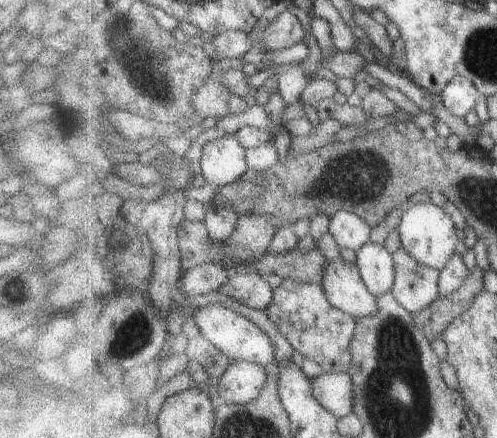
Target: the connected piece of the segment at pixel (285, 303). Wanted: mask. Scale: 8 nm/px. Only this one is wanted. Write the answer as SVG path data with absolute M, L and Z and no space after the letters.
M283 278L281 284L273 290L273 300L266 312L279 326L292 348L302 356L313 358L325 373L349 372L356 320L329 303L322 285Z

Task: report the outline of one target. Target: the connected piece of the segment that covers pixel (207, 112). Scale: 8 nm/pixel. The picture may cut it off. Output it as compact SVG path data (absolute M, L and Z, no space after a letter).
M212 79L191 96L191 106L193 112L199 112L199 116L219 120L230 114L231 96L234 94L230 88Z

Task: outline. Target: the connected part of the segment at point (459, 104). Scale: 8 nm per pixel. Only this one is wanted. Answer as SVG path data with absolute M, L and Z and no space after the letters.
M458 75L437 97L450 114L464 118L465 114L474 110L480 96L480 91L469 78Z

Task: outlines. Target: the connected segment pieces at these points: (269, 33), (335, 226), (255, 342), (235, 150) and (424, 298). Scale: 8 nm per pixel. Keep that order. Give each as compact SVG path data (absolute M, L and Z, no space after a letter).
M284 11L261 32L261 48L273 51L295 46L305 40L307 32L293 12Z
M343 210L332 217L329 234L340 250L349 249L359 252L369 243L373 228L363 218Z
M219 303L195 309L192 315L202 336L205 336L214 346L217 346L225 356L235 361L250 361L262 366L269 366L277 360L274 344L269 336L245 315Z
M234 135L217 137L206 142L199 159L201 175L213 187L229 185L246 174L249 155Z
M405 248L393 254L396 272L392 294L411 313L427 308L439 298L441 272L417 262Z

